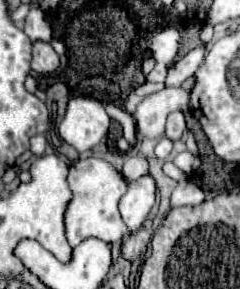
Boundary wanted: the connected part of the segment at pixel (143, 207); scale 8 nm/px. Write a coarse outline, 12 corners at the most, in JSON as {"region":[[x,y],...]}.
{"region":[[143,175],[129,183],[119,211],[137,233],[155,203],[155,181]]}

